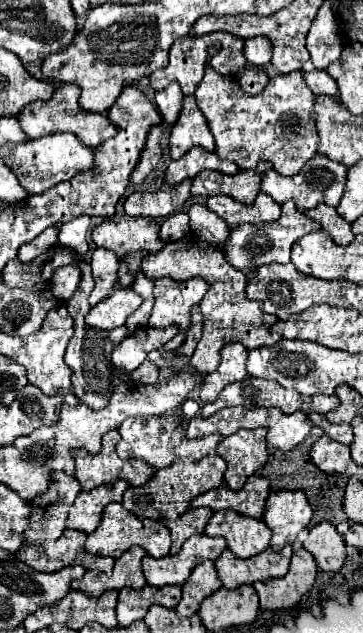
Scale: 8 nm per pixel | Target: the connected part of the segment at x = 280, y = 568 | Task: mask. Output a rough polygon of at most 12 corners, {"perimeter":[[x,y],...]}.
{"perimeter":[[292,546],[246,560],[224,550],[214,566],[224,588],[284,576]]}

